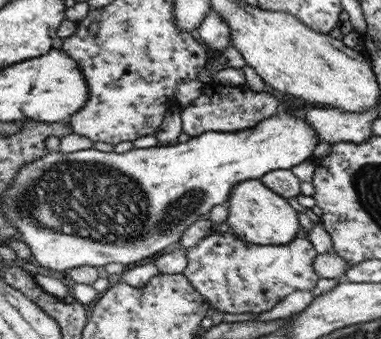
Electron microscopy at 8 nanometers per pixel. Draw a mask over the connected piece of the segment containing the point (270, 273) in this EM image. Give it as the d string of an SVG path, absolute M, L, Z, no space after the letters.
M214 227L199 243L187 248L187 267L183 276L206 299L213 309L231 313L253 312L260 314L271 310L278 302L295 290L313 290L320 276L313 268L319 252L307 238L309 232L299 230L293 242L285 245L265 245L261 248L243 241L233 232L221 232Z

